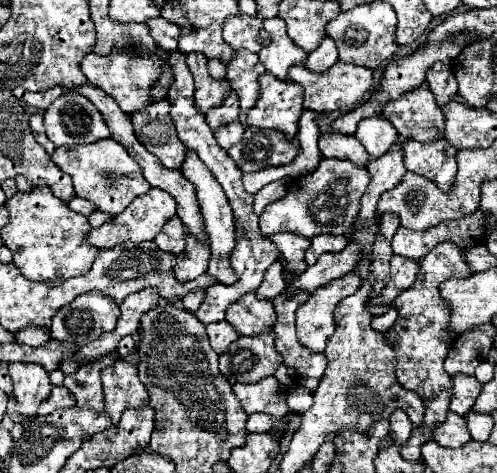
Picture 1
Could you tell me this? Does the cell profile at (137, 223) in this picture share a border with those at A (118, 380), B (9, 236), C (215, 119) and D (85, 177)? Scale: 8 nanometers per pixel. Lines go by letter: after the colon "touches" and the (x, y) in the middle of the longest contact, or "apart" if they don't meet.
A: apart
B: touches (88, 241)
C: apart
D: touches (131, 202)

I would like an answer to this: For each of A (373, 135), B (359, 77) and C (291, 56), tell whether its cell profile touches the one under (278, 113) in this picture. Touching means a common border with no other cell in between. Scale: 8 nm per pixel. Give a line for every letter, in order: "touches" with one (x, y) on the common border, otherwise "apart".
A: apart
B: touches (302, 88)
C: touches (277, 77)

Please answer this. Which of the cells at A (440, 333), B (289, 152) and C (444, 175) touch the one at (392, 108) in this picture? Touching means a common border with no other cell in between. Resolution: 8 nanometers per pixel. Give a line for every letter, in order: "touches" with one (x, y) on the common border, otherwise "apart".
A: apart
B: apart
C: touches (421, 141)

